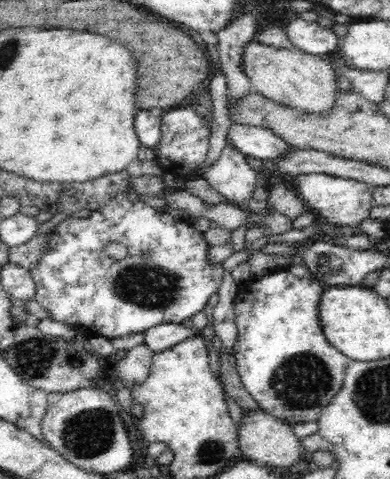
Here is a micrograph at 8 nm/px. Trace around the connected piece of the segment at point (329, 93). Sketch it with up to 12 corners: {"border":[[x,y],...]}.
{"border":[[253,41],[243,66],[272,103],[313,115],[339,104],[326,56]]}

